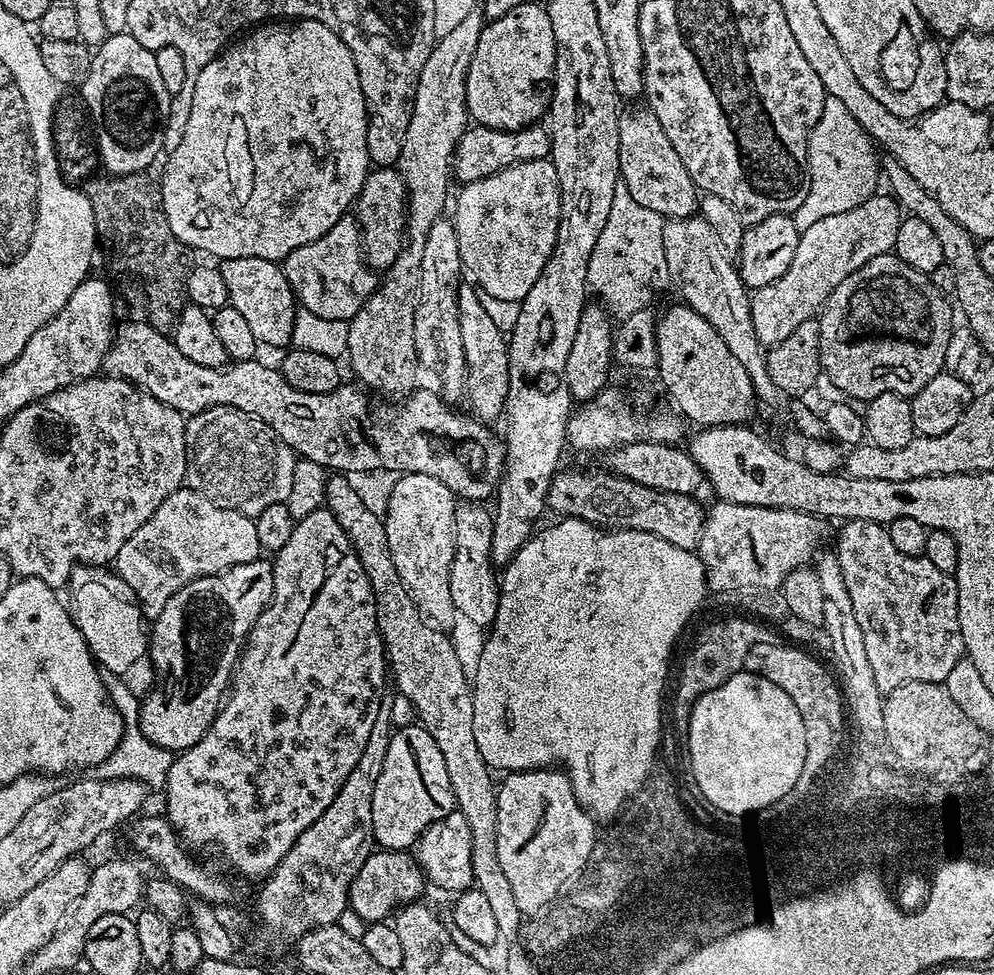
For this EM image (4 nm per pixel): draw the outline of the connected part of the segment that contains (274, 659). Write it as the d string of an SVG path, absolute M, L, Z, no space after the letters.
M327 507L314 510L314 514L306 514L306 518L297 520L294 534L290 534L290 542L275 553L272 560L274 574L274 590L272 600L264 607L258 622L250 630L248 639L236 662L236 671L230 681L230 691L214 722L202 734L194 746L179 753L173 759L168 775L168 783L162 789L164 804L168 807L166 818L172 823L172 829L179 832L181 840L193 849L204 848L213 844L224 851L224 856L244 876L260 876L267 878L284 859L287 851L296 843L299 836L307 827L322 817L330 802L334 801L339 788L343 786L350 772L358 763L362 750L366 747L370 730L373 729L374 718L377 717L381 693L376 693L372 684L380 684L386 680L386 655L384 641L380 639L374 594L370 590L370 582L366 578L366 570L362 570L362 562L358 562L358 554L350 542L350 538L338 526L334 514Z

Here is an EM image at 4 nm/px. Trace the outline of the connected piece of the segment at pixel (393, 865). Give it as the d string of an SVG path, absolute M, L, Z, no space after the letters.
M376 850L366 858L349 886L348 903L351 911L358 913L361 920L384 922L401 906L419 901L423 888L426 888L424 869L411 851Z

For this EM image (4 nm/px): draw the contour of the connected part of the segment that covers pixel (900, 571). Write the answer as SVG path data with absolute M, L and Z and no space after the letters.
M850 520L843 525L834 551L842 566L842 578L846 578L846 590L850 590L850 602L854 602L854 614L858 614L858 626L862 626L867 657L880 693L893 692L906 682L934 682L943 684L959 660L965 659L962 642L962 626L958 622L958 586L953 573L938 570L934 562L925 556L902 554L902 550L890 542L887 527L874 522Z

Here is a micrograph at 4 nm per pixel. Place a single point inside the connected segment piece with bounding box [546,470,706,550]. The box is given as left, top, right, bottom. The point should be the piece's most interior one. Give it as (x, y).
(603, 499)

